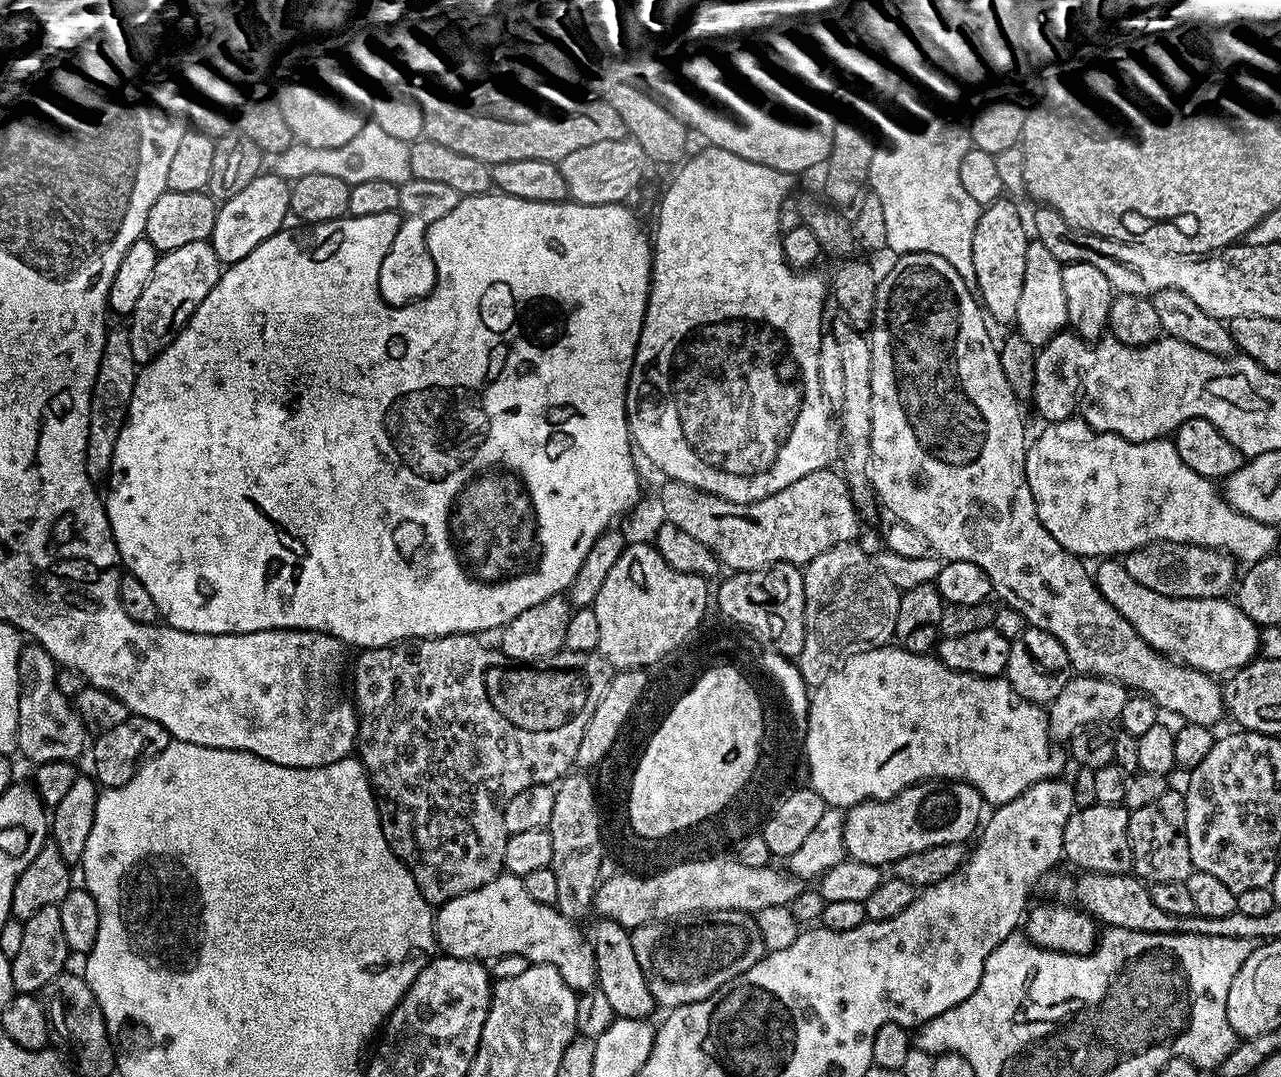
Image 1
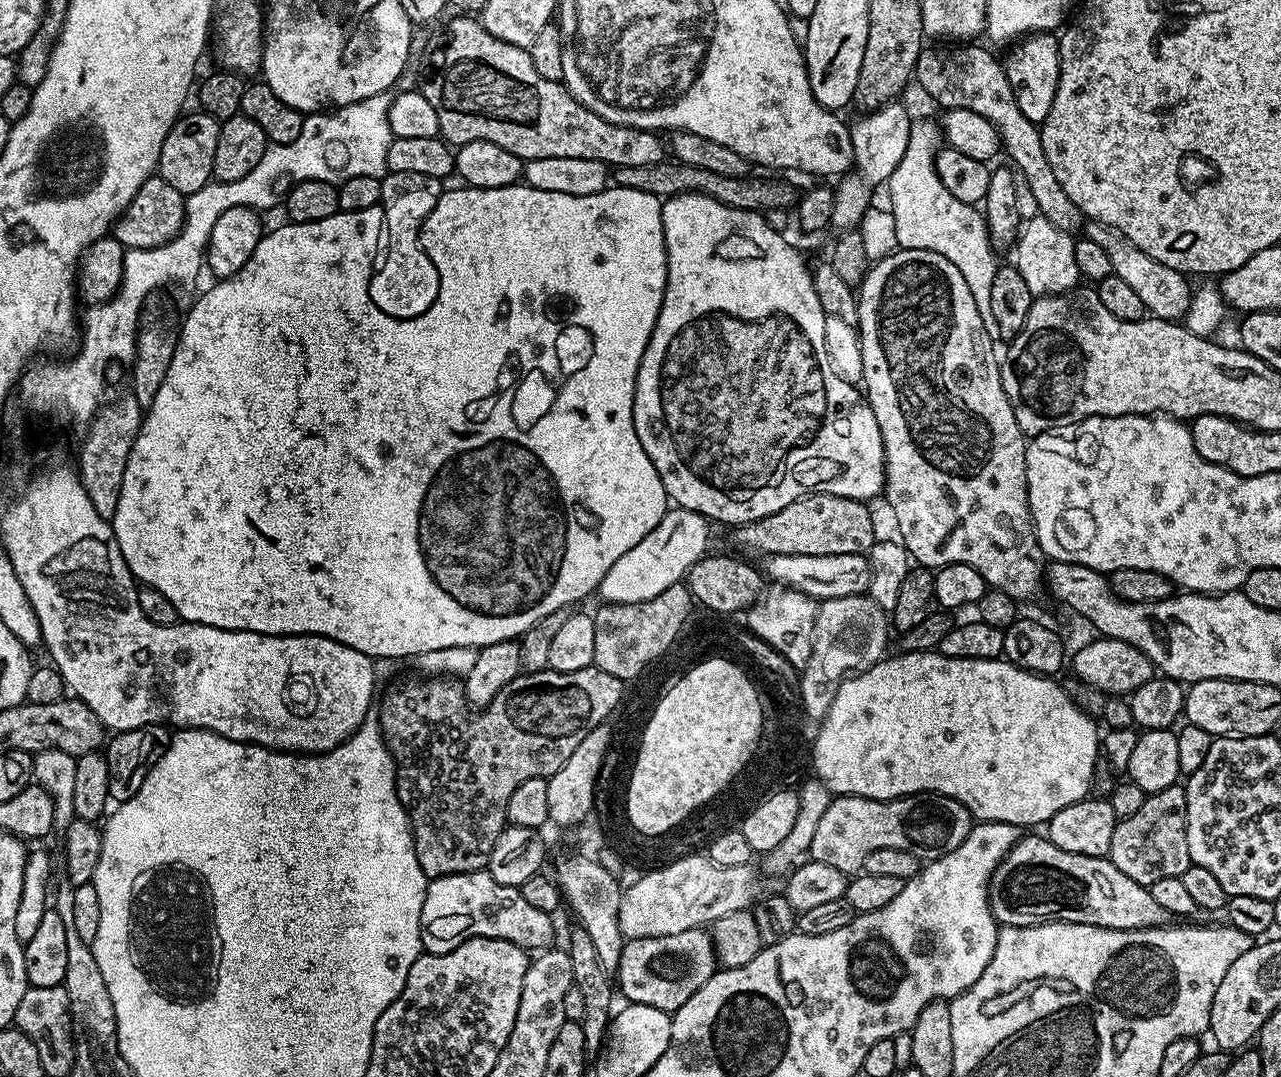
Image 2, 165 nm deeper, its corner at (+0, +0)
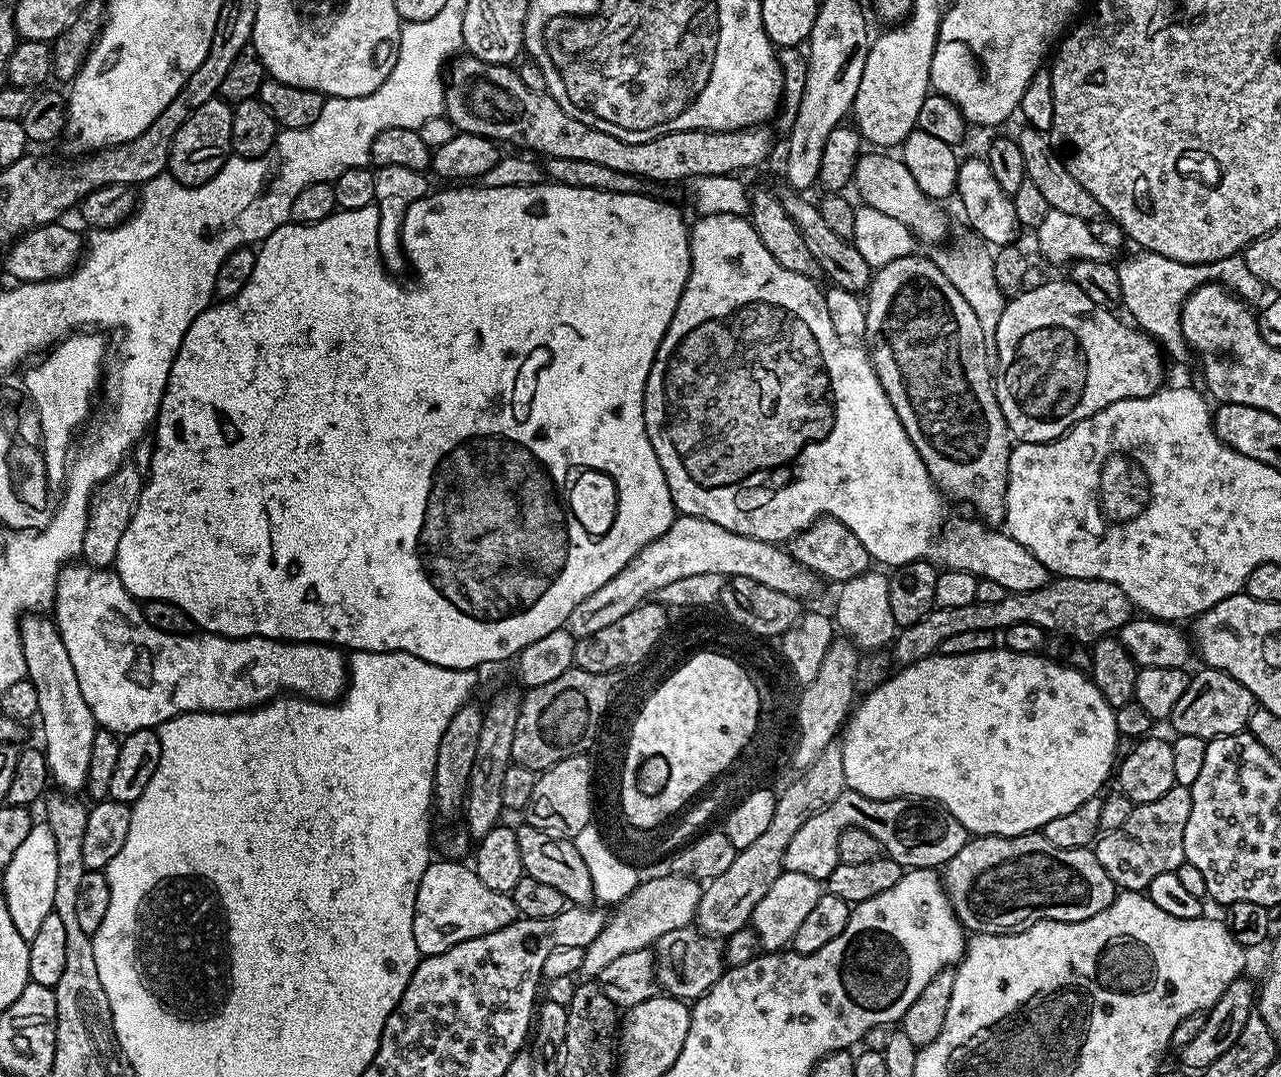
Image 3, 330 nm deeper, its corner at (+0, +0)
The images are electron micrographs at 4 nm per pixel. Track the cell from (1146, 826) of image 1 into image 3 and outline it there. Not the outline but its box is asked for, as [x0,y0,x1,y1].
[1094,783,1192,892]

